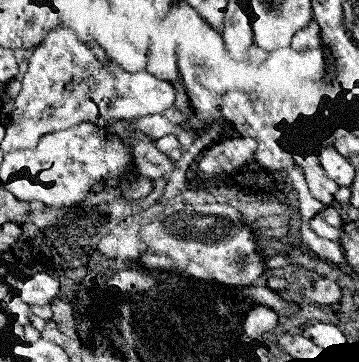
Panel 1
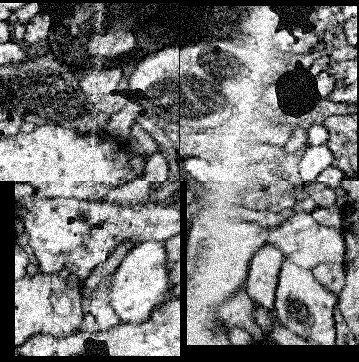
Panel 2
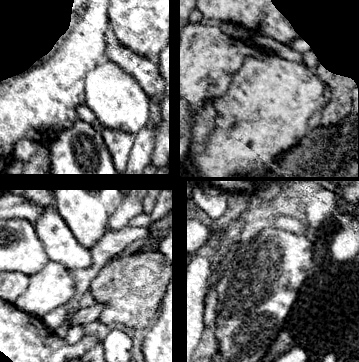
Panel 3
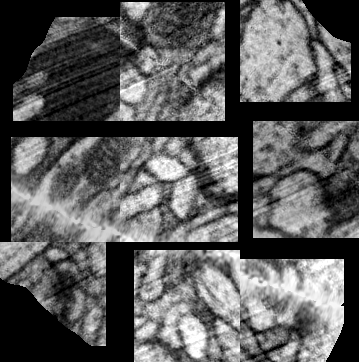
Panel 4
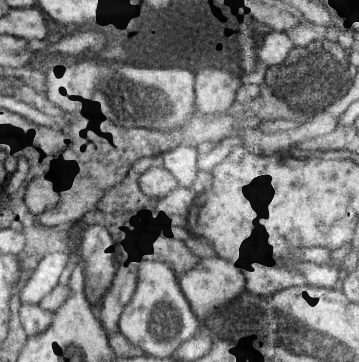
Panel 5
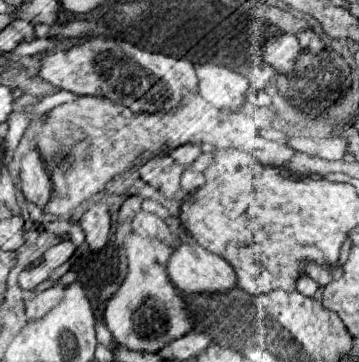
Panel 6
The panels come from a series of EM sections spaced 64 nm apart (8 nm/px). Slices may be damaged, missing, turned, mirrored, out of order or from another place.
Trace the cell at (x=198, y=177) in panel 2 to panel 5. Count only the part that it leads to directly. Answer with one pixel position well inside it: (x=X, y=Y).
(x=179, y=201)

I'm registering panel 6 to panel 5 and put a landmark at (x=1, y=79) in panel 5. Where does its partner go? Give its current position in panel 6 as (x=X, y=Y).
(x=8, y=62)

